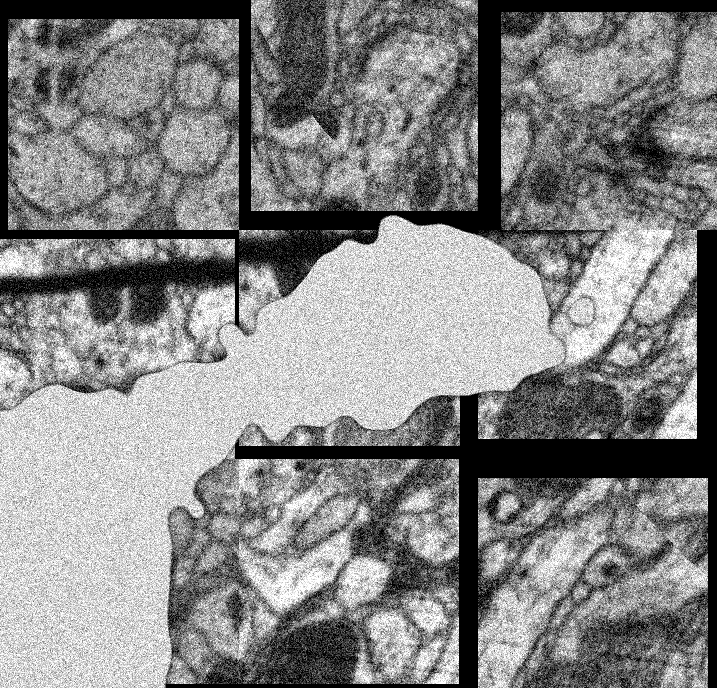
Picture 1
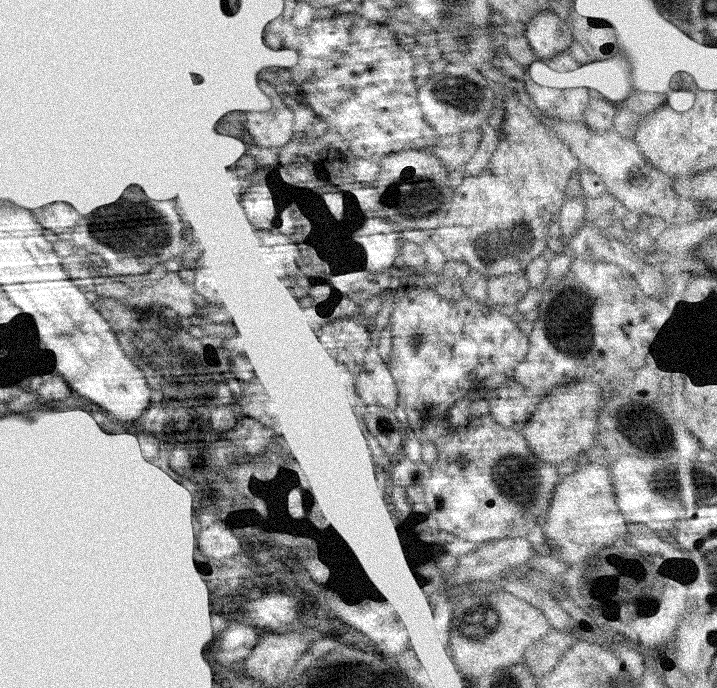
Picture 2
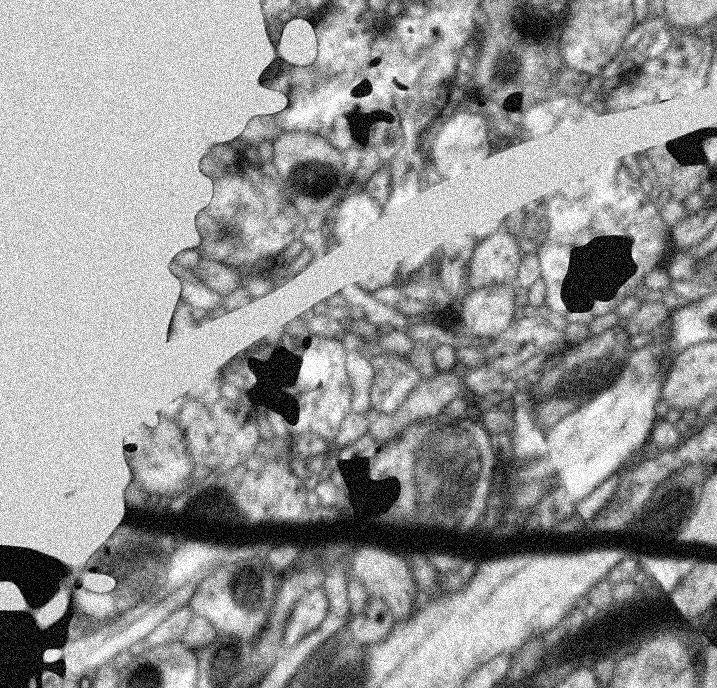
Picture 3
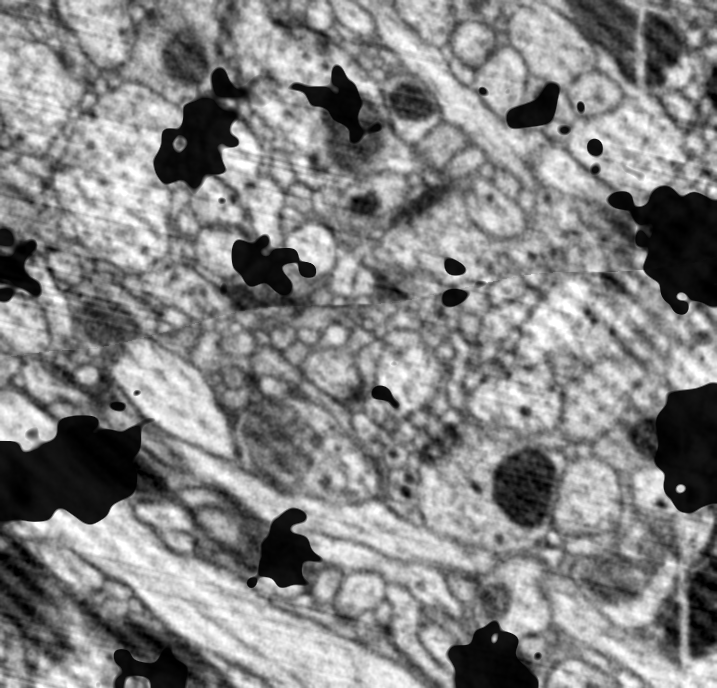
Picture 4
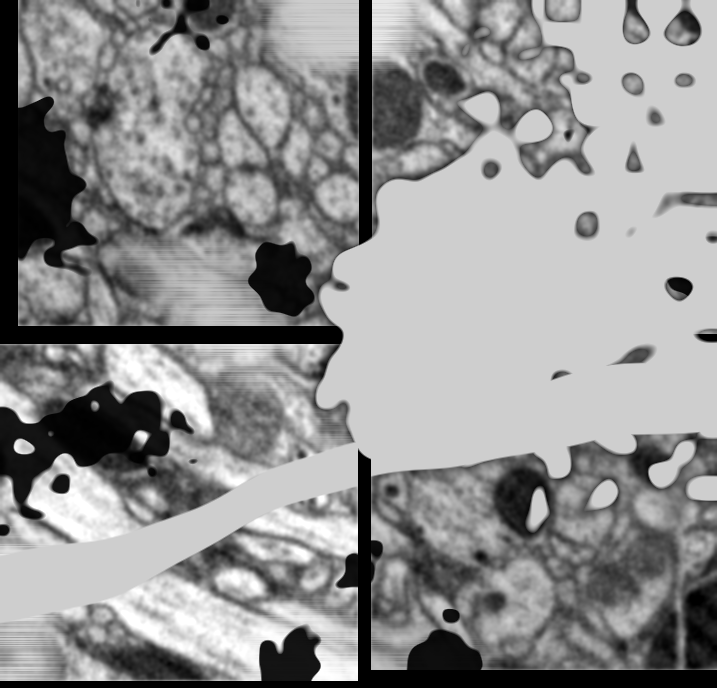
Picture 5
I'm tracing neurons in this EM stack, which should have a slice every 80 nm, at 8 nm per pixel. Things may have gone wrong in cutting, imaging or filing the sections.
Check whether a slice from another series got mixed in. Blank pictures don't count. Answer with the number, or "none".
none

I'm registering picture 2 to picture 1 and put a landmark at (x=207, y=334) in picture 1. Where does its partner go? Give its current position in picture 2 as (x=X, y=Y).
(x=513, y=357)

